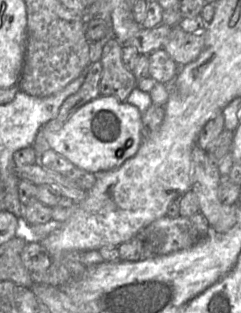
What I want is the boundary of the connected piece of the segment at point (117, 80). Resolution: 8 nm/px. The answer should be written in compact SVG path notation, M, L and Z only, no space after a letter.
M115 39L107 41L104 45L99 60L102 65L99 93L101 96L115 96L121 102L126 102L136 87L137 80L123 63L122 48L123 45Z

